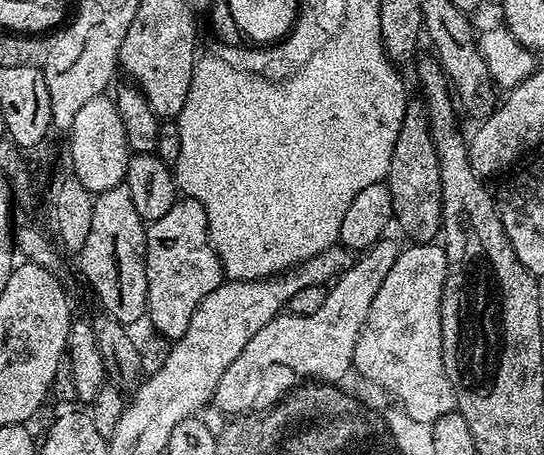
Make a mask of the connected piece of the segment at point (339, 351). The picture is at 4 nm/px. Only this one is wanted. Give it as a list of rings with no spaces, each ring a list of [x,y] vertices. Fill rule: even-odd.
[[[383,238],[351,263],[350,267],[329,285],[324,306],[316,310],[316,314],[307,316],[291,316],[279,314],[268,322],[262,330],[245,346],[216,386],[212,399],[213,407],[225,413],[228,408],[238,408],[238,404],[246,404],[242,396],[242,376],[246,372],[254,372],[258,364],[270,364],[270,360],[279,360],[281,365],[294,364],[293,373],[314,382],[341,382],[352,368],[356,342],[360,338],[362,328],[368,318],[368,310],[372,310],[372,298],[376,298],[376,290],[380,290],[380,282],[384,282],[384,274],[392,270],[392,262],[396,262],[399,245],[394,245],[390,238]]]

